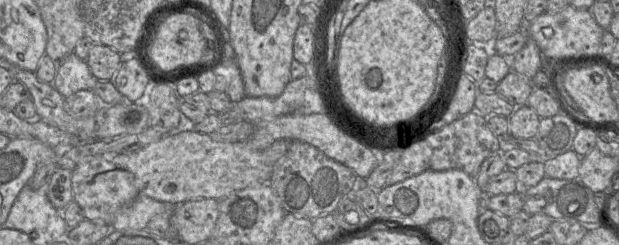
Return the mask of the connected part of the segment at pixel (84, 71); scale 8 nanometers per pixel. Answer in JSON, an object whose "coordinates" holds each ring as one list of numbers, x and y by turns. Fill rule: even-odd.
{"coordinates":[[73,52,56,63,58,69,52,85,64,98,79,90,92,90,99,81,92,75,86,60]]}

